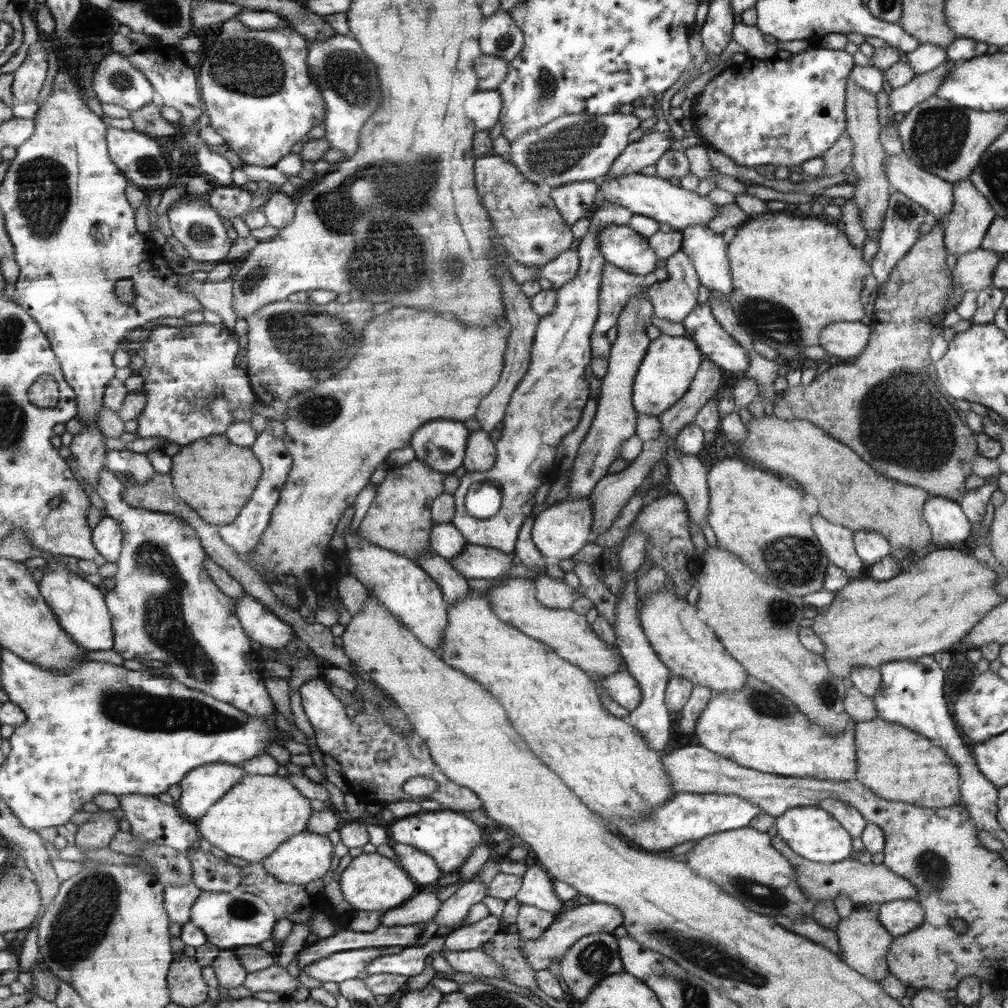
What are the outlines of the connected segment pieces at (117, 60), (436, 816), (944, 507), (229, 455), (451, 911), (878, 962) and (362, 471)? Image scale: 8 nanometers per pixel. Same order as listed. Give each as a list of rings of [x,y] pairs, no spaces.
[[[111,51],[93,72],[92,88],[101,104],[115,104],[129,112],[150,105],[154,87],[126,55]]]
[[[448,810],[396,819],[389,829],[390,837],[396,842],[413,846],[436,860],[438,869],[444,875],[458,873],[464,860],[470,856],[470,852],[482,842],[482,828],[478,824],[474,824],[470,818],[458,812],[448,812]]]
[[[933,496],[925,503],[925,520],[933,528],[935,543],[962,543],[970,541],[976,527],[964,514],[958,500],[948,500],[944,496]]]
[[[225,434],[210,435],[181,447],[172,457],[170,475],[176,494],[207,523],[216,527],[234,522],[257,490],[264,466],[252,448],[234,444]]]
[[[477,879],[463,881],[462,887],[442,902],[435,916],[438,926],[452,926],[453,930],[462,928],[473,904],[482,902],[487,895],[486,887]]]
[[[878,905],[855,907],[853,913],[847,917],[841,917],[835,931],[840,945],[840,952],[837,954],[843,961],[857,969],[859,973],[869,977],[870,980],[879,983],[890,974],[888,954],[894,936],[879,919]]]
[[[395,306],[390,311],[383,314],[375,315],[375,317],[367,324],[362,336],[366,334],[366,344],[362,344],[362,352],[358,352],[358,356],[354,356],[354,364],[350,364],[350,372],[342,372],[342,376],[334,376],[325,380],[324,383],[316,383],[310,389],[306,389],[304,393],[297,394],[289,400],[287,410],[282,410],[282,414],[286,416],[286,436],[283,438],[286,448],[290,449],[293,454],[294,468],[289,472],[287,483],[281,490],[281,498],[274,508],[267,529],[262,533],[261,539],[254,547],[251,556],[251,564],[257,568],[257,572],[261,574],[263,579],[270,586],[273,584],[282,584],[297,589],[303,595],[304,589],[310,587],[316,591],[319,581],[322,578],[331,579],[329,573],[324,570],[324,554],[320,550],[328,550],[330,542],[332,542],[332,534],[336,530],[336,524],[340,520],[340,514],[354,504],[356,496],[362,492],[362,488],[366,488],[370,484],[370,474],[376,470],[376,466],[382,463],[389,463],[388,455],[393,450],[400,450],[411,446],[410,441],[414,432],[416,432],[422,424],[430,422],[430,420],[438,420],[438,418],[446,418],[446,420],[468,420],[474,419],[476,412],[476,404],[480,404],[478,400],[484,398],[486,394],[490,394],[490,390],[496,386],[502,368],[504,368],[504,352],[507,352],[506,346],[509,344],[511,334],[511,324],[508,319],[498,321],[498,324],[490,326],[490,328],[478,328],[478,326],[466,326],[462,324],[458,318],[442,318],[442,314],[434,312],[434,309],[419,309],[411,306]]]

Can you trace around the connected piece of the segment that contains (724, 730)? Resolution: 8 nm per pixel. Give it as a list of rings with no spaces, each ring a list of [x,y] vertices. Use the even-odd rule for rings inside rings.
[[[749,675],[747,684],[742,690],[734,692],[726,690],[708,701],[702,714],[698,716],[693,738],[698,738],[700,746],[758,772],[818,780],[850,781],[854,779],[858,771],[858,752],[854,735],[856,725],[852,724],[848,732],[830,735],[804,715],[793,700],[778,692],[773,685]]]

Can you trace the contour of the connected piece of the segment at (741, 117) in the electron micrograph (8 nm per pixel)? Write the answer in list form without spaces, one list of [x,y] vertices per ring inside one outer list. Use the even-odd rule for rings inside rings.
[[[811,45],[808,49],[800,53],[794,53],[786,60],[772,58],[764,60],[764,70],[754,70],[756,68],[756,62],[758,59],[748,58],[748,72],[740,66],[730,65],[730,68],[718,72],[712,78],[704,88],[704,91],[699,94],[693,101],[692,114],[690,120],[694,123],[695,131],[699,137],[703,139],[708,147],[713,147],[716,151],[726,154],[730,159],[735,160],[738,166],[744,166],[744,168],[754,168],[761,166],[761,164],[773,164],[775,167],[800,167],[801,164],[807,162],[810,159],[818,159],[824,157],[824,153],[830,150],[836,141],[846,132],[848,127],[848,117],[845,115],[845,102],[848,93],[848,78],[852,74],[852,70],[856,59],[854,56],[843,50],[834,50],[823,48],[821,46]]]

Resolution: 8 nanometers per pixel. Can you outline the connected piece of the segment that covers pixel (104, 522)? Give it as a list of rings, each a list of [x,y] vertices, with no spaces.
[[[102,517],[93,530],[93,541],[97,551],[106,557],[107,562],[116,562],[121,558],[124,547],[124,532],[114,517]]]

